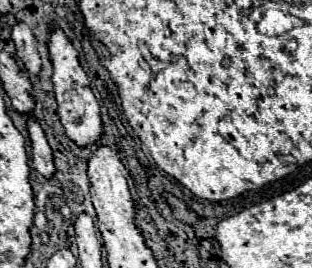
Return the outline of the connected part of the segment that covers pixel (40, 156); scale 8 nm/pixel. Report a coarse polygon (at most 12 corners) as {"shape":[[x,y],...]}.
{"shape":[[28,115],[34,169],[52,177],[52,149],[40,123]]}

